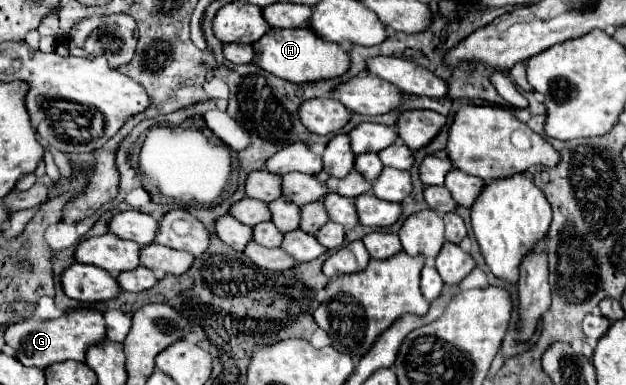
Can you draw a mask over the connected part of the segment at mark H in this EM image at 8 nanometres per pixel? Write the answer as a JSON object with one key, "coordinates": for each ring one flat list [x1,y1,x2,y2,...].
{"coordinates":[[272,29,264,35,264,39,260,39,260,43,254,43,254,47,254,63,258,67,264,67,264,71,298,85,336,79,350,69,350,55,338,43,320,39,312,29]]}

